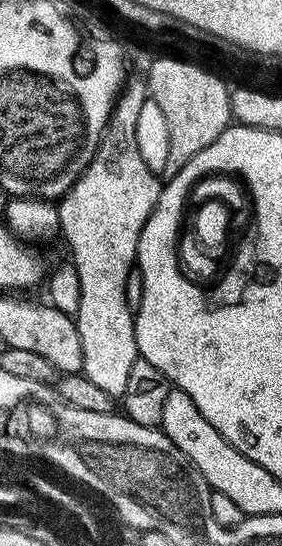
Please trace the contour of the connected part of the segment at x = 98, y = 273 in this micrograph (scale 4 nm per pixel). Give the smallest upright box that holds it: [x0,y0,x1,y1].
[58,96,162,399]

